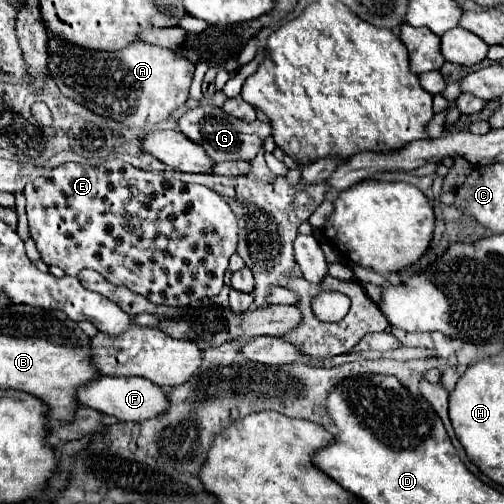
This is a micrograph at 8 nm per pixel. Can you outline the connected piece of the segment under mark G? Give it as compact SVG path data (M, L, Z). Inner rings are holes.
M202 102L198 108L188 110L180 120L180 132L186 134L192 142L200 144L206 154L214 160L214 162L226 162L226 160L254 160L258 150L262 148L264 140L268 136L272 136L272 126L268 122L242 122L238 118L226 118L226 114L222 112L222 108L210 104L210 102Z

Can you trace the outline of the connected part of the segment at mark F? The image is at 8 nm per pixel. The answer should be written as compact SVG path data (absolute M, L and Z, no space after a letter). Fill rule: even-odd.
M100 376L98 380L92 380L90 384L82 386L78 390L78 400L82 406L94 408L106 416L114 416L118 420L132 420L142 422L148 418L154 418L162 412L166 412L166 392L158 384L150 384L146 378L112 378L112 376Z

